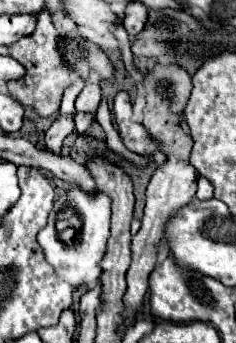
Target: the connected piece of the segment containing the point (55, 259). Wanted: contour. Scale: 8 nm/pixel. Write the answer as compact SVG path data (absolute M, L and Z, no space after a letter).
M72 187L66 195L54 201L54 209L48 217L48 225L38 233L38 243L46 261L54 267L58 279L80 287L84 283L98 281L102 267L100 261L106 255L106 239L110 233L110 199L96 191L84 193L80 187Z

